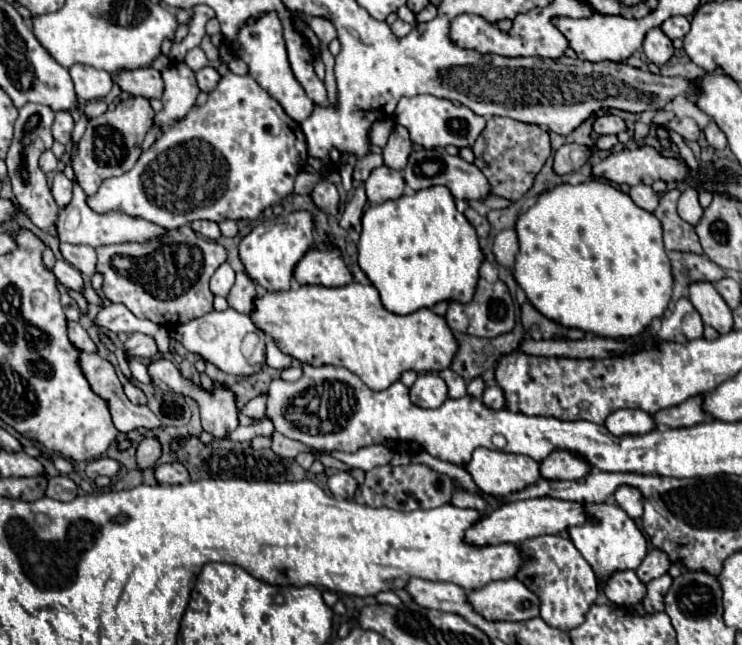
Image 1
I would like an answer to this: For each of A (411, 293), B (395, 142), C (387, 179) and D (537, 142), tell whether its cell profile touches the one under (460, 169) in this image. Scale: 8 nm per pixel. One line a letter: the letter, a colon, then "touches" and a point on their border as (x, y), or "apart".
A: touches (436, 185)
B: touches (407, 160)
C: touches (403, 181)
D: touches (484, 176)

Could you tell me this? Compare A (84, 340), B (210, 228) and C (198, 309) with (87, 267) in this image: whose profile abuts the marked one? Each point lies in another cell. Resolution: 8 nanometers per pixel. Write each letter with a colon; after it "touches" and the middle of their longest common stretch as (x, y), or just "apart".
A: apart
B: apart
C: touches (96, 260)

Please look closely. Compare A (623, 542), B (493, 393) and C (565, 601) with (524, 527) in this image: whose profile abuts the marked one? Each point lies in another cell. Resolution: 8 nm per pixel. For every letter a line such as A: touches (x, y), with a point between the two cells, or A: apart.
A: touches (584, 523)
B: apart
C: touches (542, 535)

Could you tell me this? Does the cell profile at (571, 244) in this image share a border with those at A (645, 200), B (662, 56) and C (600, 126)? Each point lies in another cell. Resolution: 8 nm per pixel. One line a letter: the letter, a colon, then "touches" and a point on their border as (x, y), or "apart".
A: touches (639, 205)
B: apart
C: apart

